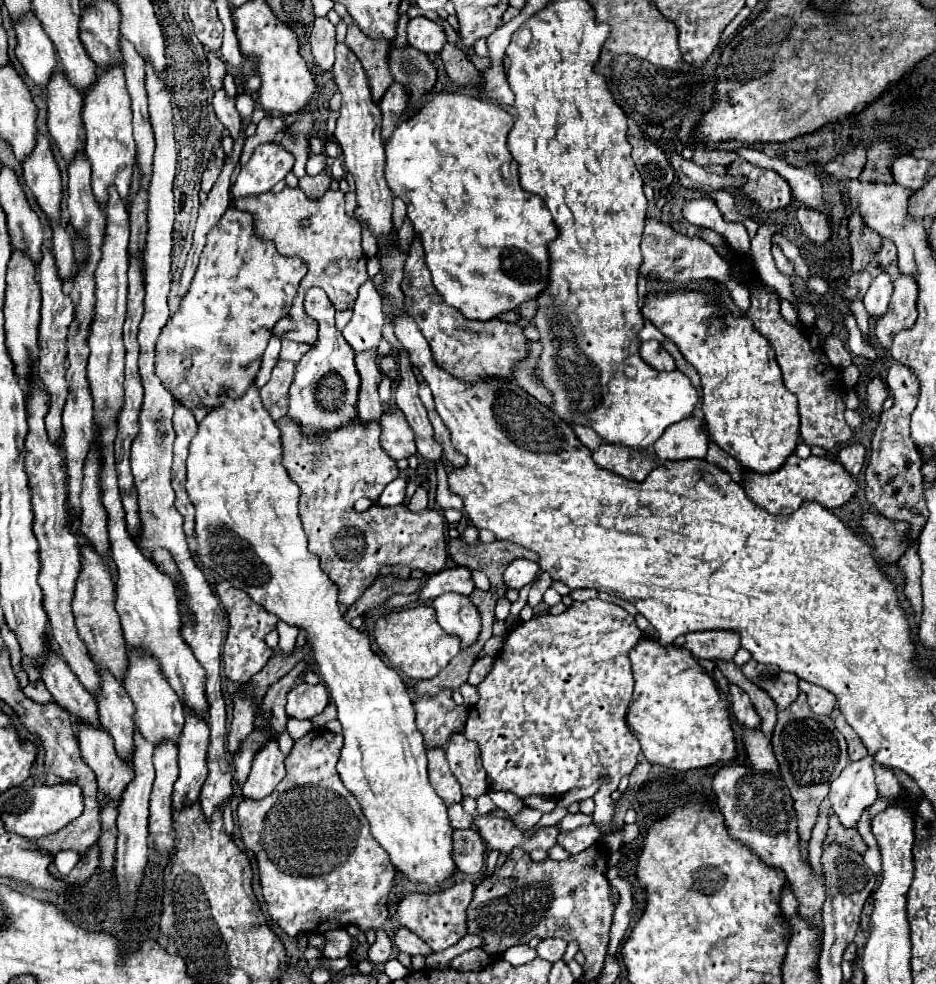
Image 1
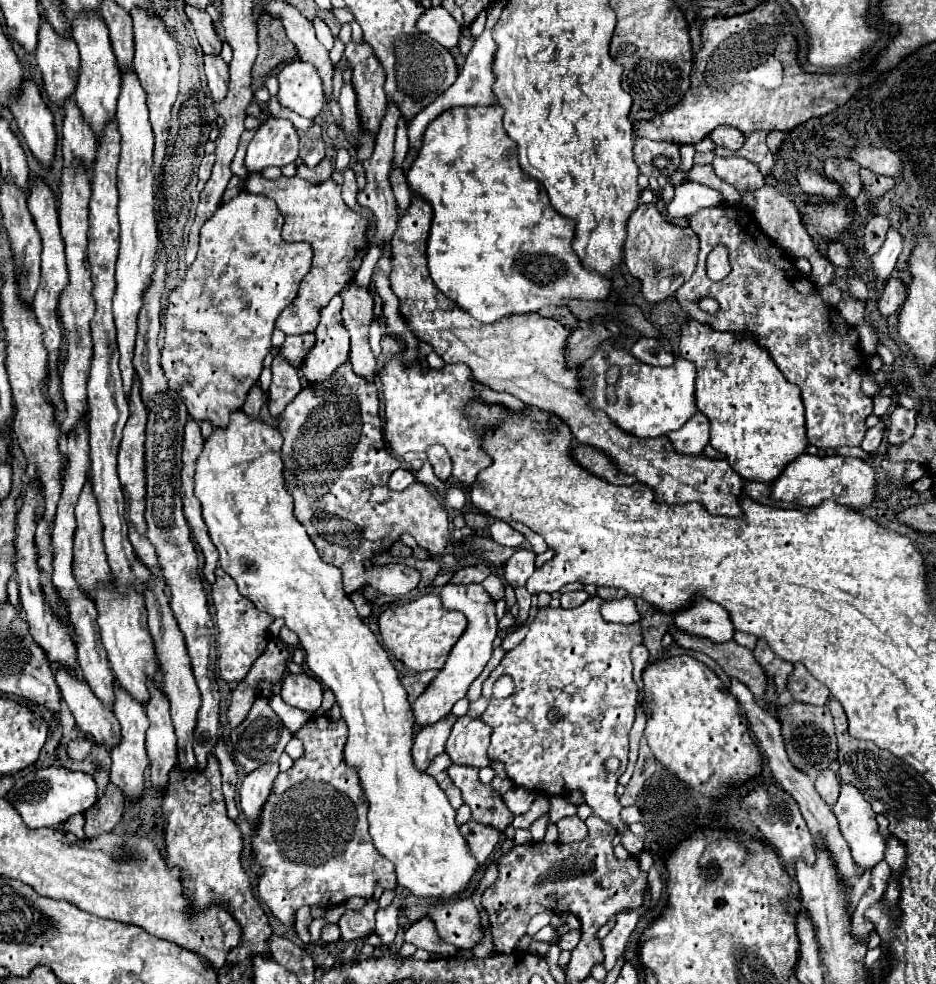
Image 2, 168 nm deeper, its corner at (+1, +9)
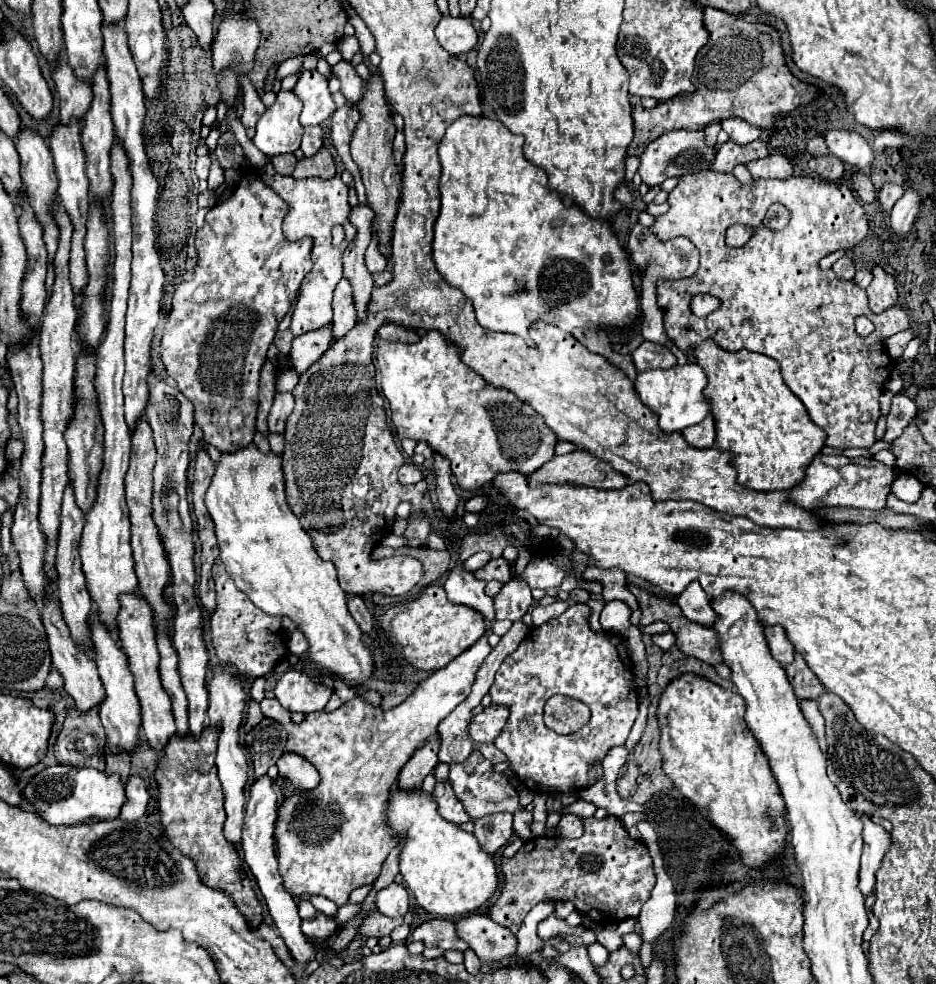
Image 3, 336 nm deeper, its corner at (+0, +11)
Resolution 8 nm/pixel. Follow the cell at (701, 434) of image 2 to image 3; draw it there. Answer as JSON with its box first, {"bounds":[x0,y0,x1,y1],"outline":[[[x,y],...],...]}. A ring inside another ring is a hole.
{"bounds":[682,415,716,449],"outline":[[[708,415],[704,423],[698,423],[696,427],[688,427],[688,431],[682,431],[684,439],[698,449],[708,449],[716,441],[716,429],[714,429],[714,417]]]}

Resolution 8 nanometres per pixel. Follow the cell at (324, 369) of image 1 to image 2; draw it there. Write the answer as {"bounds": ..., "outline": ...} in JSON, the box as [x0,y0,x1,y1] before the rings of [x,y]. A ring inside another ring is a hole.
{"bounds":[299,295,349,383],"outline":[[[335,295],[327,307],[321,309],[321,321],[315,329],[315,345],[307,351],[301,367],[299,367],[299,373],[303,375],[303,379],[307,383],[323,383],[323,381],[329,381],[331,375],[343,365],[347,363],[349,359],[349,333],[347,329],[343,327],[343,321],[341,321],[341,297]]]}

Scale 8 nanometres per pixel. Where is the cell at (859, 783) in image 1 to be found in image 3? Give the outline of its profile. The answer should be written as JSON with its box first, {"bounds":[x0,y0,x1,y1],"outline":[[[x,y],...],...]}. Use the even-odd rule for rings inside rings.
{"bounds":[856,813,890,897],"outline":[[[856,813],[862,823],[864,823],[864,851],[862,851],[862,865],[860,865],[860,881],[858,881],[858,889],[862,891],[864,897],[872,895],[874,891],[874,875],[882,863],[882,857],[884,853],[888,851],[888,845],[890,845],[890,835],[880,827],[880,825],[874,825],[870,821],[868,815],[864,813]]]}

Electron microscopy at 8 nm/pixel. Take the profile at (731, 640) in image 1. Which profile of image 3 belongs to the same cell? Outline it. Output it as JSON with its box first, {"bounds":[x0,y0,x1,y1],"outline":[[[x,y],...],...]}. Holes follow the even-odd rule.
{"bounds":[676,581,716,625],"outline":[[[692,581],[682,591],[682,595],[678,597],[676,603],[680,605],[684,617],[690,619],[690,621],[712,625],[714,619],[716,619],[716,615],[712,611],[712,605],[710,605],[710,597],[704,593],[704,589],[700,587],[700,583],[696,583],[696,581]]]}

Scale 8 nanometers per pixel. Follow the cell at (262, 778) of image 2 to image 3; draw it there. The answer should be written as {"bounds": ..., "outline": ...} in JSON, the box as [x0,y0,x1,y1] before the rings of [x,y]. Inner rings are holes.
{"bounds":[242,775,316,963],"outline":[[[268,775],[260,777],[252,787],[250,787],[250,797],[248,797],[248,807],[246,807],[246,817],[244,817],[244,835],[242,835],[242,849],[244,849],[244,859],[252,871],[252,875],[256,877],[256,883],[264,895],[264,901],[268,905],[268,911],[274,919],[276,929],[280,931],[292,959],[300,961],[300,963],[310,963],[312,959],[316,959],[316,941],[306,939],[302,929],[300,929],[300,917],[298,917],[298,909],[294,903],[294,897],[284,889],[282,877],[278,873],[278,861],[276,861],[276,851],[274,851],[274,823],[276,823],[276,789],[270,781]]]}

